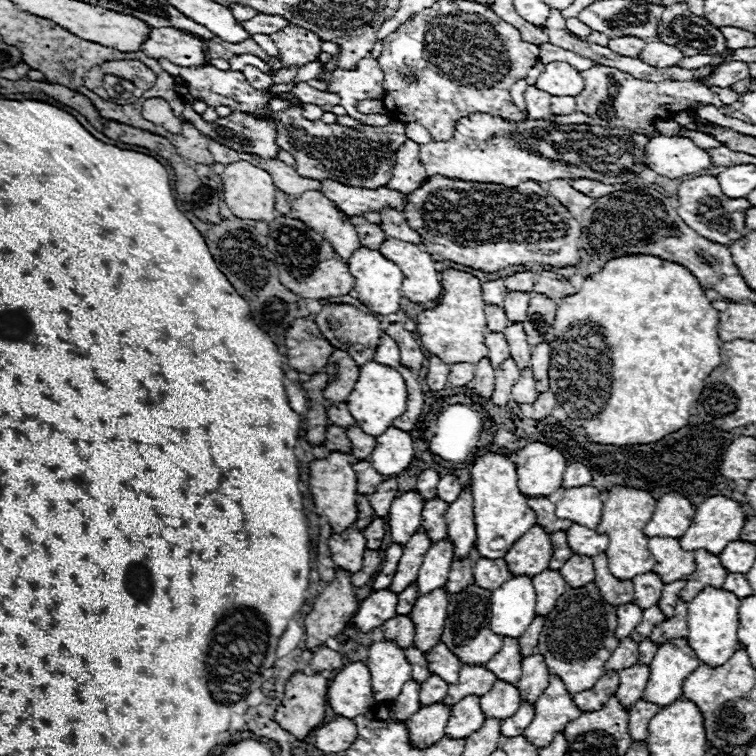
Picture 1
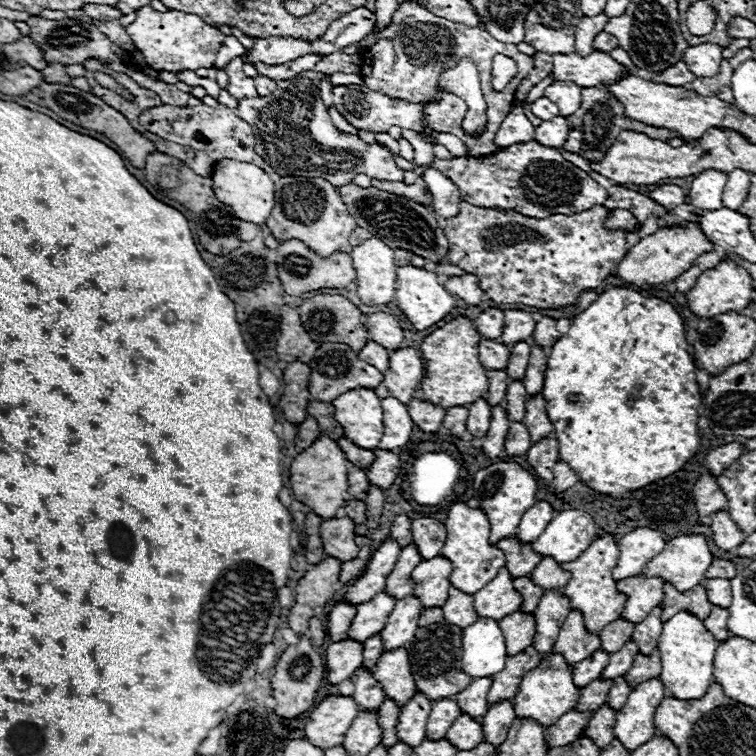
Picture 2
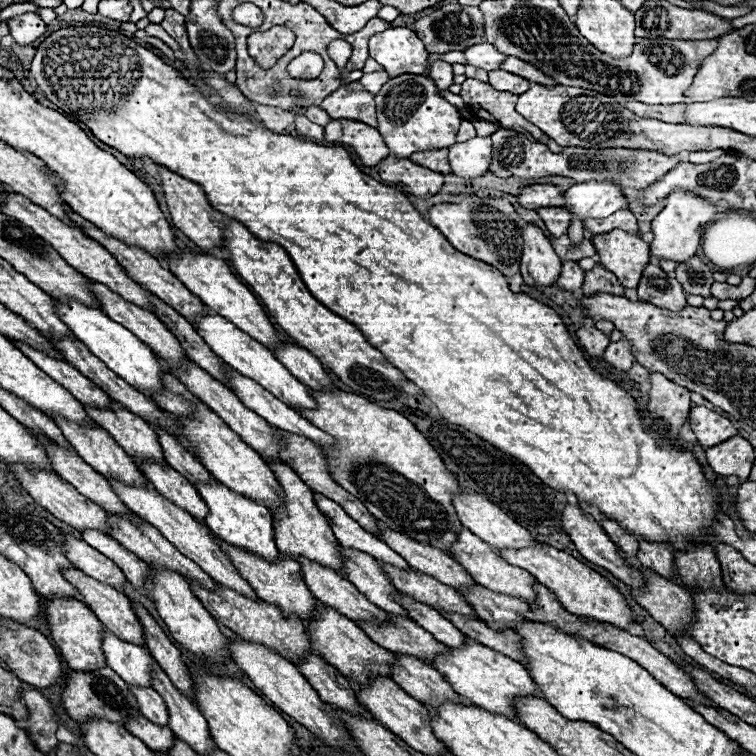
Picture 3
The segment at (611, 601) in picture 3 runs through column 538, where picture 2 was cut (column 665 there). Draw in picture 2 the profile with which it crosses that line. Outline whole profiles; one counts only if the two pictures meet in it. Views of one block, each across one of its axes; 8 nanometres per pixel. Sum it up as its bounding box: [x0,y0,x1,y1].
[644,536,712,592]

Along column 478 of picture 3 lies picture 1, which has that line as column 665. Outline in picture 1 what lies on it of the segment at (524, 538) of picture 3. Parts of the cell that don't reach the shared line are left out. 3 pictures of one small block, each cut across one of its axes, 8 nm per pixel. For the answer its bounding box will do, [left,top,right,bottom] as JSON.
[644,492,696,538]

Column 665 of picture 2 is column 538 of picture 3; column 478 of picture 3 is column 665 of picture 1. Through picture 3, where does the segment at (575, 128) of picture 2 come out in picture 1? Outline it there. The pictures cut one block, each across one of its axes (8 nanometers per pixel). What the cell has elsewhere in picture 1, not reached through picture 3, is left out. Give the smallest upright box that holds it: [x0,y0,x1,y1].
[576,64,724,130]

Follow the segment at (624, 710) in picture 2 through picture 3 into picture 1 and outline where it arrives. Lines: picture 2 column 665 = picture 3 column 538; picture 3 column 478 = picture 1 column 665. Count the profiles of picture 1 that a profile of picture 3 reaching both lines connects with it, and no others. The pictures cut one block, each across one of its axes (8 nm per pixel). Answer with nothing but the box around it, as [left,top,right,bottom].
[642,640,700,708]

